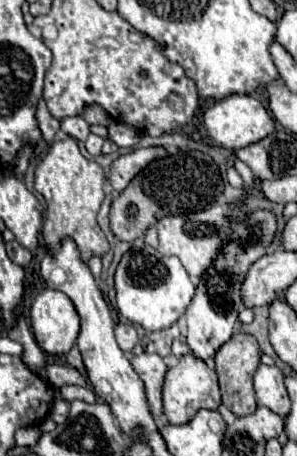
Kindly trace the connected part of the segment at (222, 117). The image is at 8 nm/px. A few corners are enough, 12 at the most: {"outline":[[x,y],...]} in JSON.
{"outline":[[231,94],[203,114],[207,134],[227,150],[275,130],[265,106]]}

